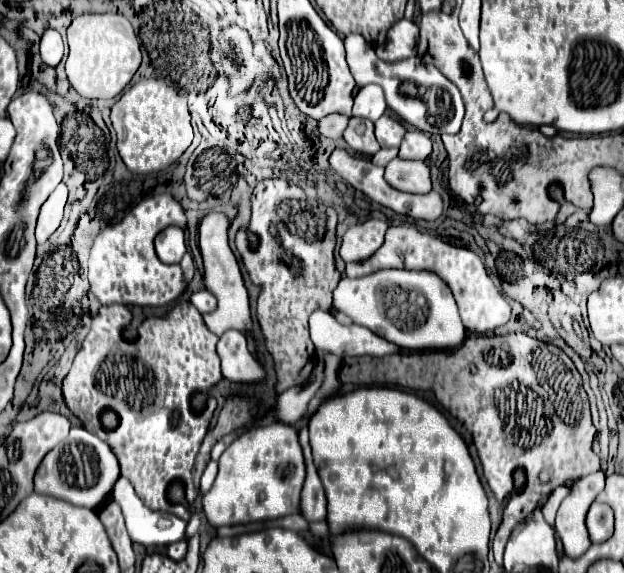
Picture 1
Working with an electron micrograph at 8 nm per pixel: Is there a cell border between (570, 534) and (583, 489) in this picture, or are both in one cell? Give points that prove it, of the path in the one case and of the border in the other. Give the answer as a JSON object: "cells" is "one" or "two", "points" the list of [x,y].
{"cells":"one","points":[[577,512]]}

